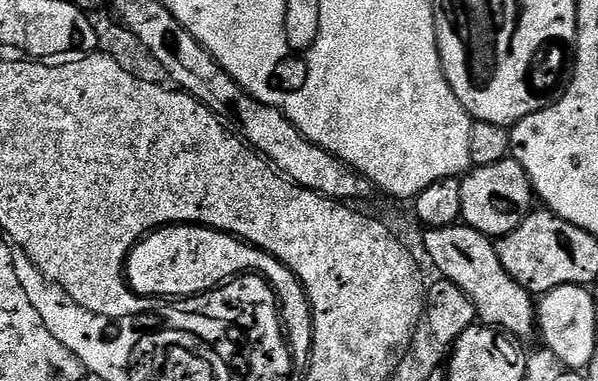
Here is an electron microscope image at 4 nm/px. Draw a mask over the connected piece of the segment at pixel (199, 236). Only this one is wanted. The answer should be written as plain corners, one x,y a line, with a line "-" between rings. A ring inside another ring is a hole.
195,224
162,226
152,231
150,236
141,238
129,252
126,281
135,294
176,296
180,292
203,300
208,294
227,292
234,296
234,300
228,304
228,318
247,318
248,313
254,314
256,310
250,312
250,308
258,304
258,282
268,282
270,296
276,304
280,304
280,312
286,312
286,320
292,326
292,344
300,344
302,352
312,351
312,309
308,306
308,297
304,295
300,280
273,254
249,246
235,234
223,234
211,226

